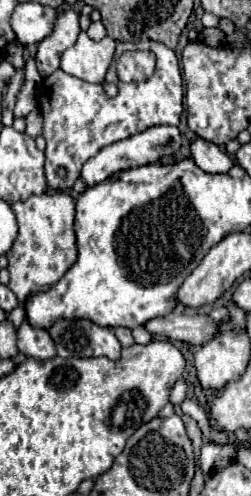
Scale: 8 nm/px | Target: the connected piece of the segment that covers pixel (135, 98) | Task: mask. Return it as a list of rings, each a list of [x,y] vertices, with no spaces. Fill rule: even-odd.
[[[146,42],[146,50],[156,52],[156,68],[154,74],[144,82],[122,82],[116,74],[116,62],[122,52],[132,50],[132,44],[118,44],[116,56],[108,68],[108,82],[114,82],[120,90],[118,96],[108,98],[100,84],[88,84],[80,78],[74,78],[70,74],[64,74],[62,70],[56,70],[48,78],[44,78],[38,106],[44,118],[44,130],[42,136],[46,138],[46,180],[52,190],[72,190],[74,182],[80,176],[80,168],[86,164],[88,158],[96,156],[104,146],[126,140],[128,136],[134,136],[146,128],[160,126],[160,124],[172,124],[178,126],[180,114],[182,114],[182,74],[176,54],[166,48],[160,42]],[[58,170],[64,170],[60,174]]]

